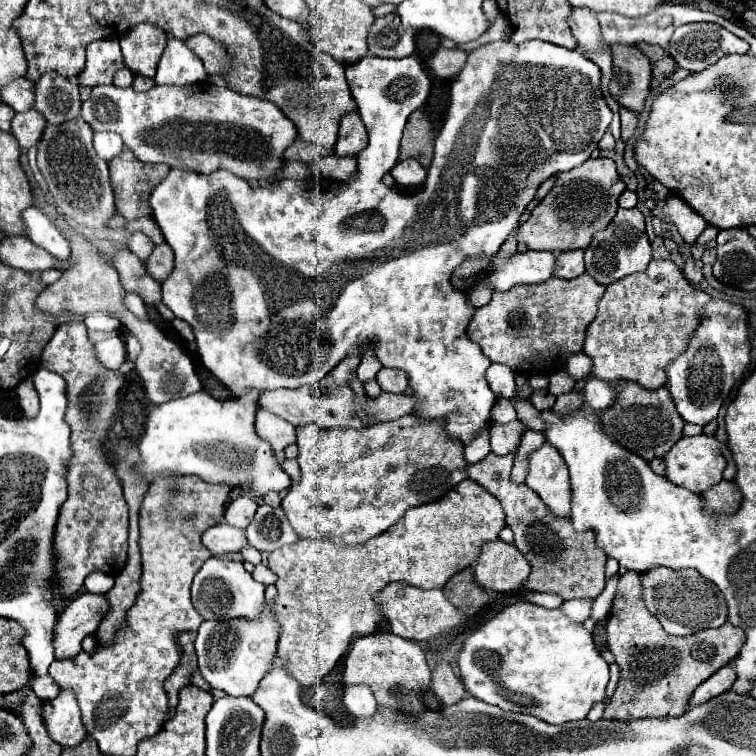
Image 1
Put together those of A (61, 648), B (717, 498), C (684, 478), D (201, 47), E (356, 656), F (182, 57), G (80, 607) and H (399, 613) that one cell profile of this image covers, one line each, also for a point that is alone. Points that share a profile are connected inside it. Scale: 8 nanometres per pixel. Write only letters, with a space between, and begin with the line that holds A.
A G
B
C
D
E
F
H

